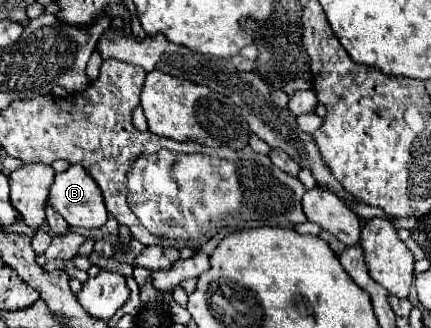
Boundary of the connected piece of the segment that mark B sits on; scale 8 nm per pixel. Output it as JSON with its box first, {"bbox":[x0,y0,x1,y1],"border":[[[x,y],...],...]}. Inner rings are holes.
{"bbox":[49,165,107,229],"border":[[[71,165],[67,171],[55,175],[55,181],[53,181],[51,193],[49,193],[49,203],[71,227],[93,229],[93,227],[103,227],[107,221],[107,209],[105,209],[101,189],[97,187],[97,183],[87,175],[87,171],[81,165]]]}

